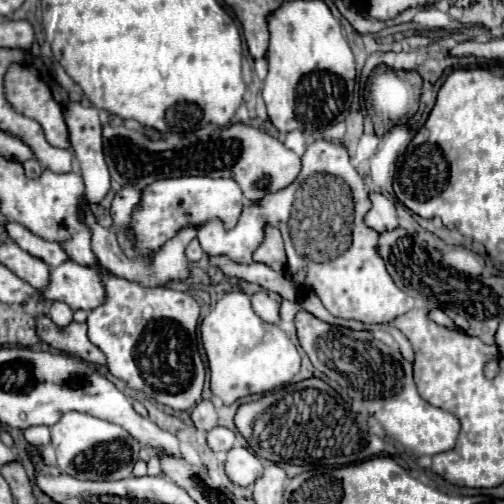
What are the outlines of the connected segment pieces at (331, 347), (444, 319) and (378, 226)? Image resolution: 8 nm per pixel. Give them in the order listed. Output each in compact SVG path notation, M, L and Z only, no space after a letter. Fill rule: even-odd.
M304 310L296 314L294 326L298 330L300 346L308 354L314 368L326 374L330 380L336 380L344 390L352 392L352 398L356 398L356 390L362 392L364 408L382 424L386 436L400 442L414 456L432 456L454 448L460 422L454 414L420 398L412 380L412 364L404 360L398 350L388 348L370 332L332 326Z
M434 308L434 310L428 310L428 318L430 320L434 320L436 324L440 324L440 326L446 326L446 328L452 328L452 330L456 330L458 326L440 310L440 308Z
M370 194L372 208L364 216L364 224L374 228L376 232L386 232L394 230L398 226L398 216L396 216L396 206L392 200L388 200L382 194Z

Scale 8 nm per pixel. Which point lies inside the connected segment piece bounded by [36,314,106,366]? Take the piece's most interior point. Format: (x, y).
(74, 339)

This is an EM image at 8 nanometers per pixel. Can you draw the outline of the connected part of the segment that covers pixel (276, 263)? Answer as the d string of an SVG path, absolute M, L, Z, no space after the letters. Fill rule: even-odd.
M266 228L266 238L262 246L254 252L254 260L270 266L276 272L284 272L286 268L286 252L282 236L276 228Z

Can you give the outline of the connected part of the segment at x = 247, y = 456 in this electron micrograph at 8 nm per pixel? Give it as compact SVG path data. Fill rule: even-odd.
M232 448L226 456L226 474L238 486L252 486L262 470L262 462L248 448Z

